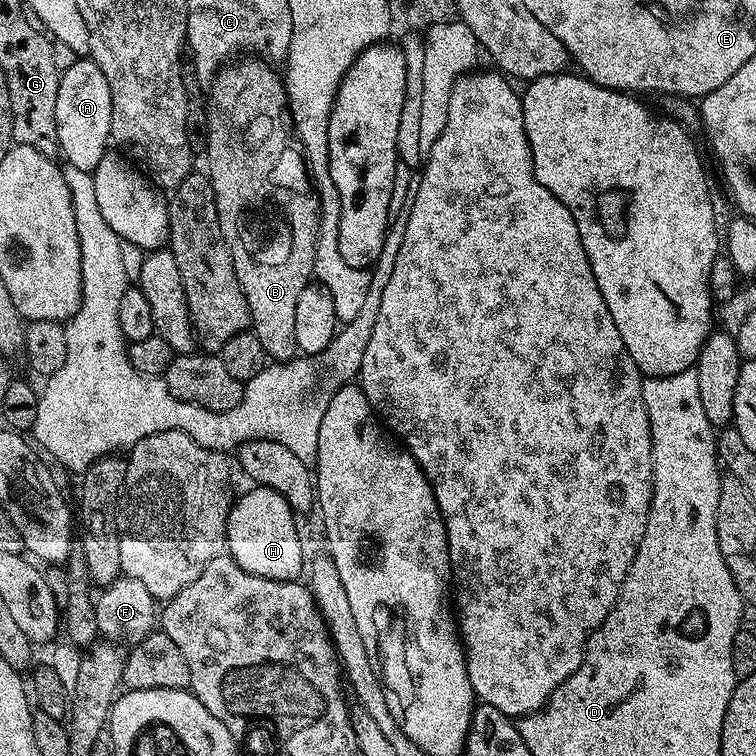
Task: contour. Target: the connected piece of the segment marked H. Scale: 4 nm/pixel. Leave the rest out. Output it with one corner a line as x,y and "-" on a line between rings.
252,486
252,489
245,494
244,497
237,499
232,507
228,509
228,543
226,545
227,555
231,556
234,562
238,562
238,566
242,566
244,572
254,574
258,578
270,578
271,580
295,580
301,579
300,571
302,573
306,568
306,554
304,556
304,548
300,545
300,532
296,529
296,520
298,520
297,513
293,512
292,507
286,502
286,498
282,498
282,494
278,494
272,488
263,486

